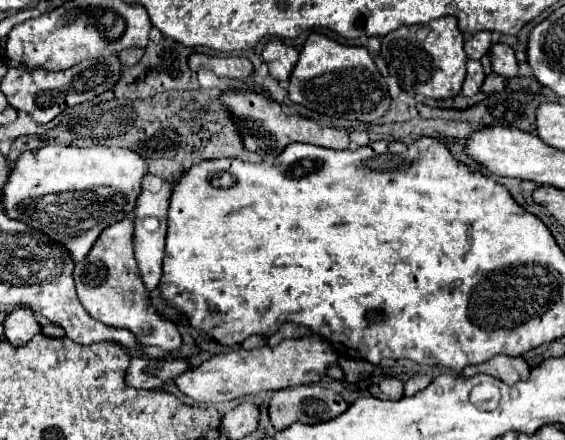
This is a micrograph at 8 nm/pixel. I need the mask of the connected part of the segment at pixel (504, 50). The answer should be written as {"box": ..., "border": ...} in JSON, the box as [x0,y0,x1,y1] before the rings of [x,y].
{"box":[489,44,517,78],"border":[[[493,44],[489,48],[489,58],[491,58],[491,66],[493,66],[495,74],[499,74],[503,78],[515,78],[517,76],[517,60],[515,60],[515,52],[511,46]]]}

